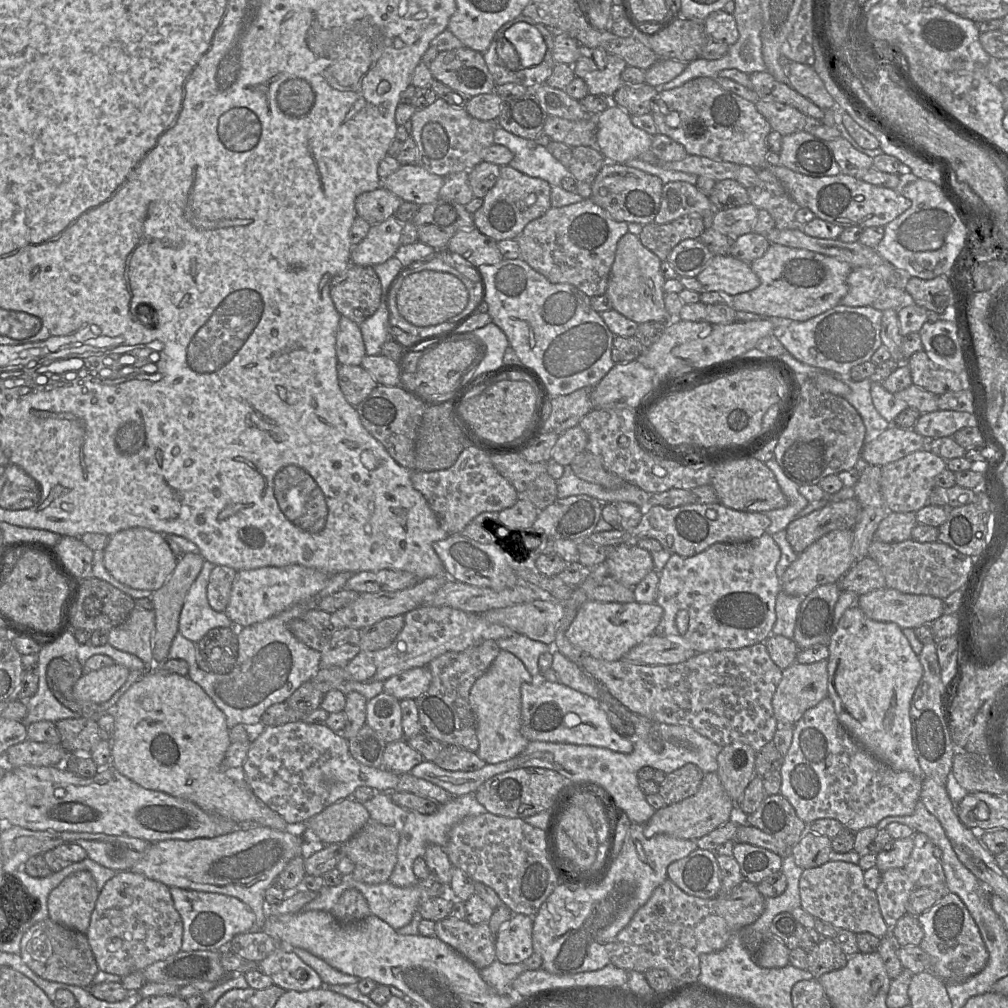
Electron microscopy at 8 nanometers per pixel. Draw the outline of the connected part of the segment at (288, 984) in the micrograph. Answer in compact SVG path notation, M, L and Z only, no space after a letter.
M282 945L258 963L258 969L269 976L273 983L285 991L307 991L323 986L319 974L291 951L290 946Z

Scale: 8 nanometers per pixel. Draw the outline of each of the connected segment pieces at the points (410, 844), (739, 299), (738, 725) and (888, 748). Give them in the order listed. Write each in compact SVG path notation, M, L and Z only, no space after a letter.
M469 793L460 797L454 797L445 804L441 804L438 810L430 815L408 811L405 820L398 827L400 841L398 845L398 858L396 866L389 877L389 882L397 887L410 887L420 881L413 872L413 863L418 857L423 857L428 844L436 844L444 848L448 842L450 830L463 819L488 812L476 799L475 793Z
M771 243L767 251L751 263L759 277L757 288L734 296L721 293L724 303L735 310L769 317L806 321L840 304L848 292L848 275L852 267L845 261L807 249Z
M764 643L741 649L697 653L684 662L669 665L604 661L585 656L581 659L581 668L631 712L661 723L690 726L721 747L742 742L758 753L772 742L778 729L772 698L782 679L783 670L772 661Z
M855 605L838 620L827 647L828 696L840 723L856 742L878 760L895 770L908 771L923 781L926 776L914 751L910 719L911 700L921 680L923 667L902 628L896 623L872 620Z

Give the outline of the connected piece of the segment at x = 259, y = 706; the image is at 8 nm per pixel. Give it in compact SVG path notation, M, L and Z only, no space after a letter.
M340 572L332 575L329 583L313 597L301 601L289 609L252 626L242 628L238 634L238 655L234 668L225 674L205 672L198 666L195 644L178 632L171 644L168 658L188 663L188 676L197 683L224 713L230 730L237 724L257 726L268 707L285 702L303 683L311 681L320 669L321 652L298 640L288 629L288 623L309 610L318 608L320 601L343 589L353 573Z

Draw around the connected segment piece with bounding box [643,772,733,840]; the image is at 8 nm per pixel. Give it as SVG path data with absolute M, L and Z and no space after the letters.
M712 772L704 775L698 791L693 796L656 810L654 816L644 824L643 832L648 838L665 834L680 839L697 840L731 819L732 800L723 788L718 773Z

